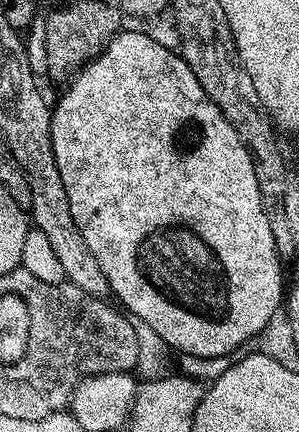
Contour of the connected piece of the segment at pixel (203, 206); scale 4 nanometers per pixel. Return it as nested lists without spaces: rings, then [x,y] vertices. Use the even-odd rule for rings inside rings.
[[[118,32],[112,42],[92,60],[80,65],[79,71],[65,86],[65,93],[58,98],[57,105],[52,105],[49,114],[51,150],[55,150],[55,166],[59,166],[59,178],[63,178],[63,188],[67,190],[71,218],[75,218],[79,234],[83,234],[87,250],[91,250],[95,262],[99,262],[109,283],[110,293],[121,299],[120,307],[129,316],[138,316],[143,322],[147,322],[159,334],[162,342],[172,351],[174,348],[177,354],[213,358],[248,345],[282,307],[283,260],[278,255],[277,243],[271,234],[271,222],[267,222],[267,214],[263,210],[253,159],[247,146],[239,138],[235,126],[231,126],[219,106],[215,106],[215,102],[207,98],[203,86],[199,86],[199,78],[191,74],[191,66],[187,66],[180,51],[173,49],[172,52],[167,45],[160,44],[155,37],[148,36],[145,32]]]

